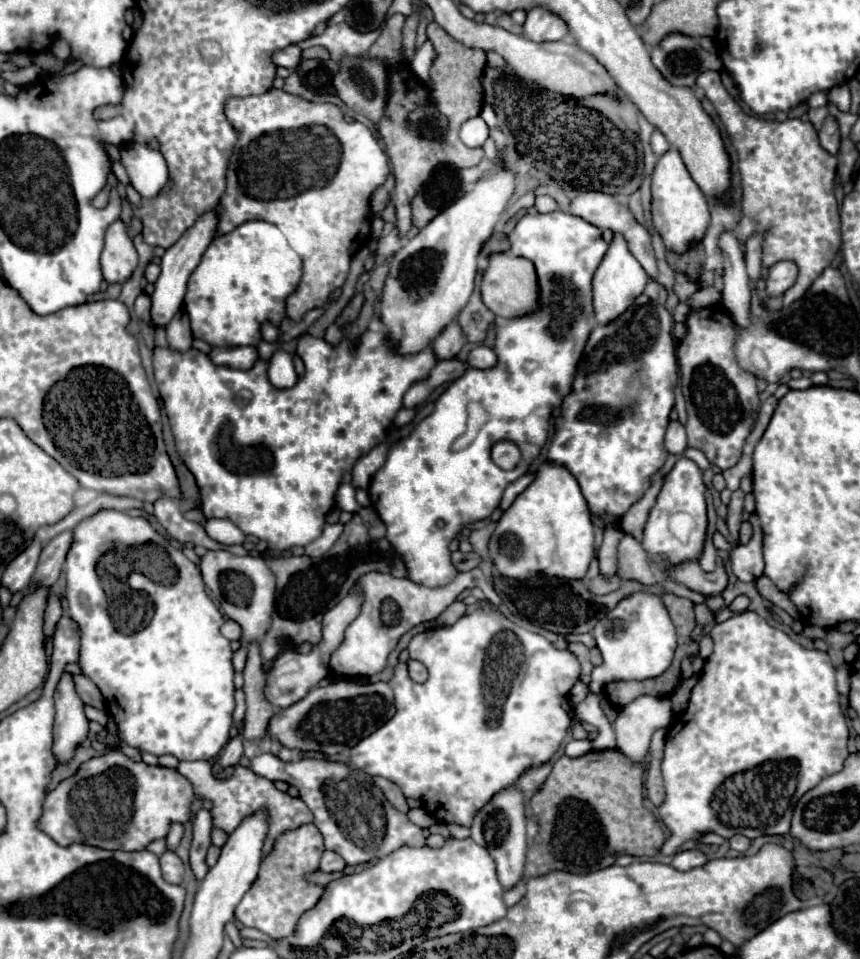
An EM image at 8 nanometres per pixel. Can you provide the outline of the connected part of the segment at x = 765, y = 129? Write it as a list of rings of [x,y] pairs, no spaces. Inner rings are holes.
[[[716,72],[700,74],[696,84],[714,104],[738,152],[738,172],[742,178],[742,216],[736,226],[738,240],[744,244],[752,234],[762,234],[762,268],[770,268],[780,260],[792,260],[798,266],[798,278],[788,290],[786,306],[790,306],[830,266],[840,250],[840,216],[838,202],[832,194],[838,160],[820,146],[812,122],[800,118],[778,122],[746,114],[722,86]]]

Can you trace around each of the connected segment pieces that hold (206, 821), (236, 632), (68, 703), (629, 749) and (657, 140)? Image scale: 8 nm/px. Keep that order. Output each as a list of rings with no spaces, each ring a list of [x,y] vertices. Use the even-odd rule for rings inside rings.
[[[198,810],[192,820],[192,848],[190,848],[190,864],[192,864],[192,872],[198,882],[208,872],[204,858],[206,858],[206,850],[210,846],[210,830],[212,830],[210,812]]]
[[[226,620],[224,626],[222,626],[222,634],[224,634],[228,640],[240,640],[242,628],[240,628],[240,624],[236,624],[236,622],[232,622],[232,620]]]
[[[68,672],[62,674],[56,692],[54,692],[54,758],[56,764],[68,764],[74,758],[76,748],[88,736],[88,718],[84,716],[84,702],[76,698],[76,690],[72,690],[72,676]]]
[[[640,696],[624,706],[614,722],[616,748],[634,762],[644,762],[654,730],[668,728],[672,720],[672,702],[668,698]]]
[[[654,130],[654,134],[652,134],[652,150],[656,156],[662,156],[664,152],[670,150],[670,144],[664,138],[664,134],[660,134],[660,130]]]

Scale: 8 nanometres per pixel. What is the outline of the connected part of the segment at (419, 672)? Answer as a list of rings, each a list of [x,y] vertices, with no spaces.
[[[406,649],[400,653],[400,661],[408,664],[409,675],[413,681],[423,683],[427,680],[428,672],[426,667],[419,661],[411,660]]]

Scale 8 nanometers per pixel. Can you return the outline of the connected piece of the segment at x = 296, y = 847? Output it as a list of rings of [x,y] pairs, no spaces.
[[[304,824],[296,830],[282,834],[276,840],[272,854],[268,854],[262,864],[256,882],[244,894],[242,902],[236,906],[234,918],[242,922],[242,926],[258,928],[260,932],[268,934],[270,938],[284,938],[292,934],[298,918],[310,910],[322,896],[322,888],[308,884],[304,874],[312,874],[318,870],[320,856],[324,852],[322,834],[314,824]]]

